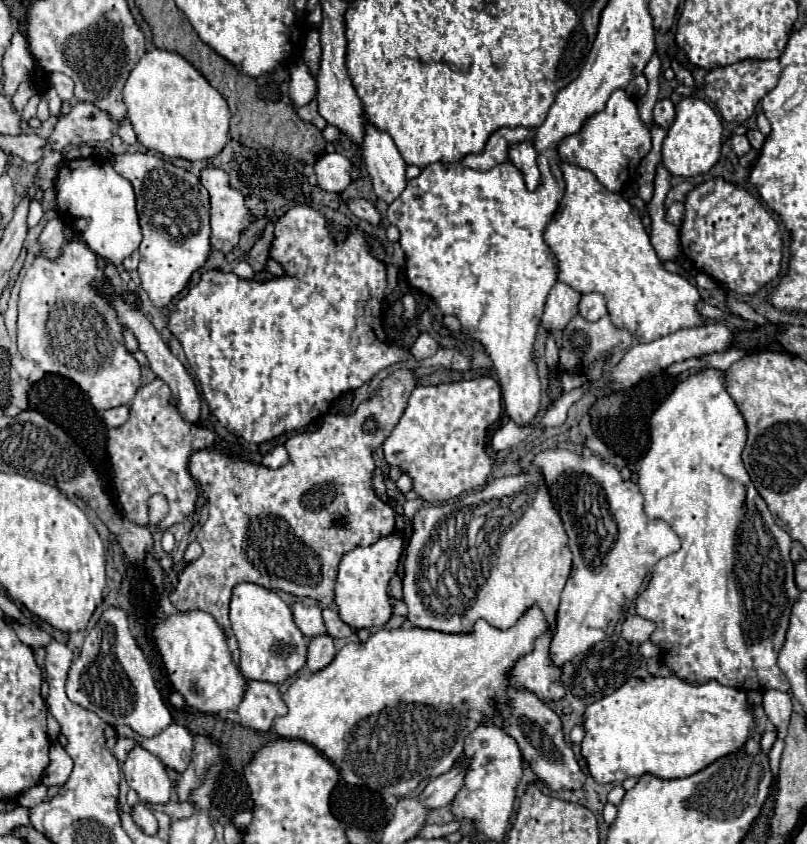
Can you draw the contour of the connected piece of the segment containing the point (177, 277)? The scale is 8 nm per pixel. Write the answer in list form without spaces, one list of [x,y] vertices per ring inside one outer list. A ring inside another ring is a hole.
[[[125,153],[113,157],[113,169],[125,177],[137,195],[137,213],[143,231],[139,247],[141,287],[157,307],[181,293],[189,277],[207,261],[211,245],[209,195],[199,177],[151,153]]]

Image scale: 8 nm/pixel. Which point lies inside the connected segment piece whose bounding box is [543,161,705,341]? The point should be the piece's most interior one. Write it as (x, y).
(596, 237)

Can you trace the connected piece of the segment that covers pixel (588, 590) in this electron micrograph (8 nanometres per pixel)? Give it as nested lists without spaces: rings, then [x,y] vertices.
[[[547,449],[535,457],[535,465],[543,469],[551,497],[561,513],[565,531],[569,535],[569,547],[573,551],[573,569],[561,591],[561,603],[557,609],[557,629],[551,639],[549,657],[553,665],[563,667],[579,653],[587,651],[607,635],[615,631],[617,621],[625,615],[629,603],[635,599],[645,575],[653,565],[681,547],[679,537],[661,519],[649,519],[643,511],[643,493],[635,481],[625,481],[619,471],[599,457],[583,459],[567,449]]]

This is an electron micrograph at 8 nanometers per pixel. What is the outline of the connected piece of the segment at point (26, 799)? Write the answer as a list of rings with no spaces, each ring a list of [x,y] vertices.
[[[35,785],[33,789],[25,791],[19,797],[19,805],[21,807],[35,807],[35,805],[39,805],[45,799],[45,793],[47,793],[47,787],[45,785]]]

